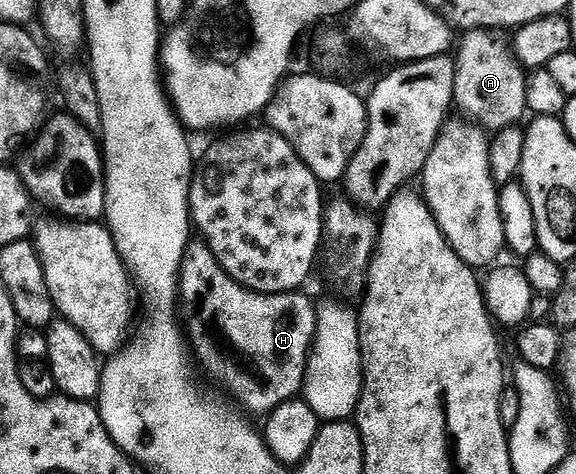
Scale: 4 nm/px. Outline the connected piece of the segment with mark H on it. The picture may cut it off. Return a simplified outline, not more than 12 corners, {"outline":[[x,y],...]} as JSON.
{"outline":[[201,238],[180,265],[188,312],[252,362],[255,415],[295,399],[316,334],[304,292],[238,284]]}

